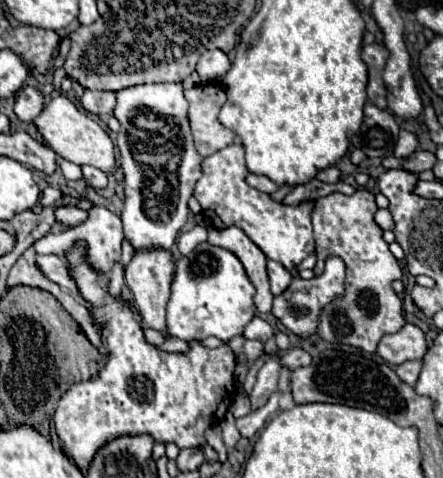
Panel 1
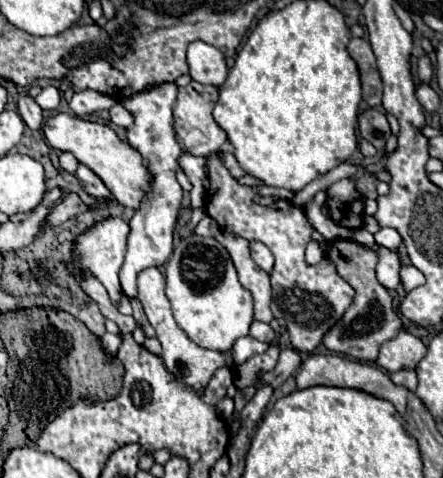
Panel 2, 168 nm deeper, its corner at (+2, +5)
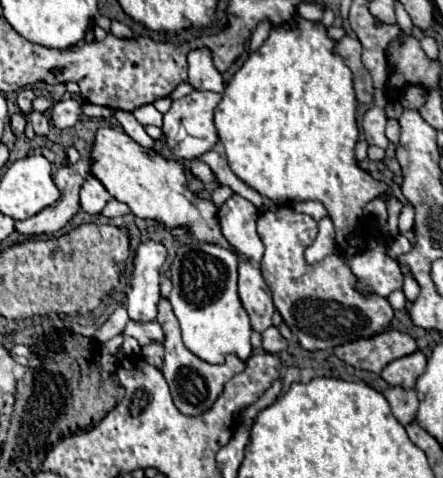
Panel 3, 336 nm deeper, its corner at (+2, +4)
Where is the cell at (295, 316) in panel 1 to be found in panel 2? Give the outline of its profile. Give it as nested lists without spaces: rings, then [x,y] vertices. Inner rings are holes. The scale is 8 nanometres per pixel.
[[[219,152],[207,158],[207,196],[205,196],[205,212],[219,224],[221,230],[239,234],[247,240],[263,242],[275,256],[275,266],[271,276],[273,288],[273,302],[271,312],[273,316],[287,326],[291,344],[295,350],[309,354],[321,342],[323,334],[343,316],[345,308],[353,302],[353,288],[337,276],[335,268],[323,258],[317,266],[305,264],[305,248],[311,240],[311,224],[307,222],[301,208],[293,204],[281,208],[263,208],[259,206],[253,196],[251,186],[239,184],[223,164]]]

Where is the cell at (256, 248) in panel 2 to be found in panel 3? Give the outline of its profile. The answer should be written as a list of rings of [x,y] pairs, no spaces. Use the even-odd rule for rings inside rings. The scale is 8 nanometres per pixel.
[[[233,193],[219,207],[219,221],[225,239],[235,247],[237,255],[245,261],[259,263],[263,257],[263,243],[255,231],[259,211],[253,203]]]

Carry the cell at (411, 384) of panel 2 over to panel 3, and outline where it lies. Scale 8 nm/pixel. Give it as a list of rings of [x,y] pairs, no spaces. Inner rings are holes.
[[[389,387],[387,391],[383,391],[385,399],[391,405],[391,411],[395,415],[395,419],[401,425],[409,425],[415,421],[417,417],[417,407],[419,407],[419,399],[417,393],[413,389],[401,389],[401,387]]]

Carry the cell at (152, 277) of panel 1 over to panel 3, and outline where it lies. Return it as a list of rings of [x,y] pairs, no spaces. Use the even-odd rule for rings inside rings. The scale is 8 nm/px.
[[[161,299],[159,301],[159,315],[157,315],[157,321],[163,325],[165,329],[165,341],[163,341],[163,347],[165,347],[165,361],[163,361],[163,377],[167,379],[169,383],[169,389],[171,389],[171,395],[173,395],[173,403],[175,407],[183,413],[183,415],[189,415],[189,417],[197,417],[197,415],[203,415],[205,411],[211,409],[211,405],[217,401],[217,397],[221,395],[223,391],[223,385],[237,373],[245,371],[245,361],[239,359],[237,355],[229,355],[225,359],[223,365],[211,365],[211,363],[205,363],[203,359],[199,359],[197,355],[193,355],[181,341],[181,329],[179,329],[179,321],[171,309],[171,303],[167,299]]]

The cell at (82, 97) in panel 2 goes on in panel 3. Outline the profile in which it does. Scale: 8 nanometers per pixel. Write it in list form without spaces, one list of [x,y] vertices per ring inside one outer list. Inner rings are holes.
[[[63,99],[63,101],[57,101],[53,107],[51,107],[51,121],[57,129],[67,129],[67,127],[73,127],[77,121],[79,121],[79,115],[81,115],[81,105],[77,99]]]

